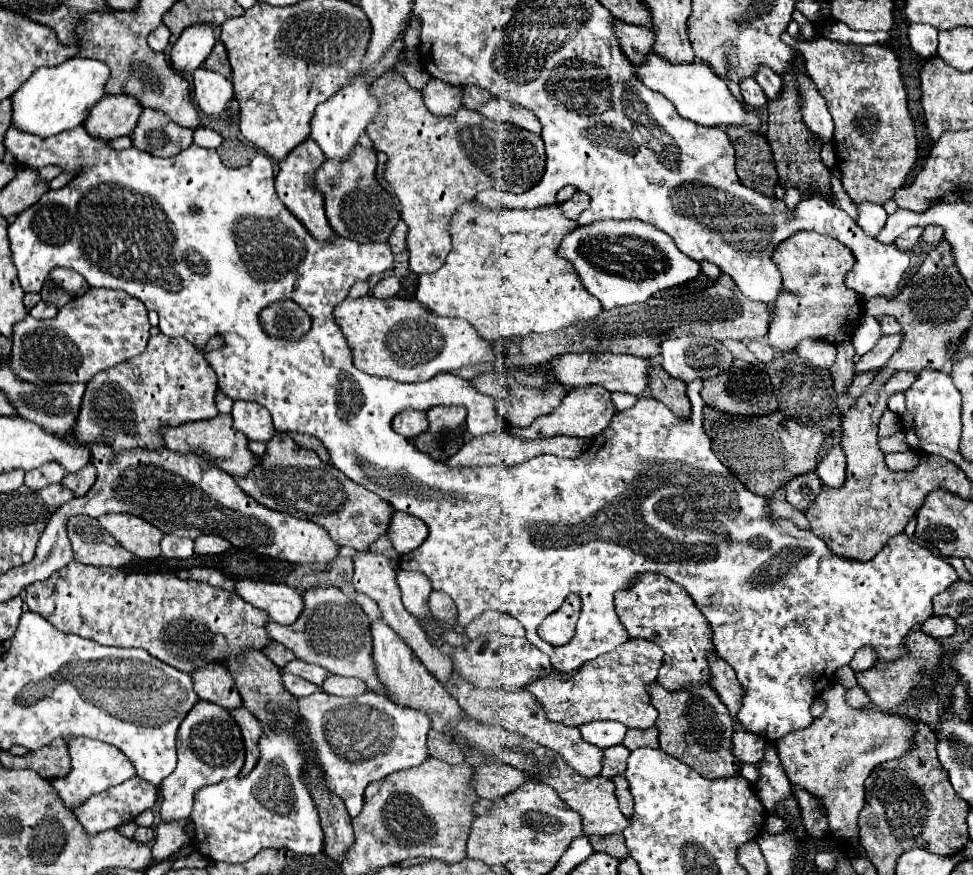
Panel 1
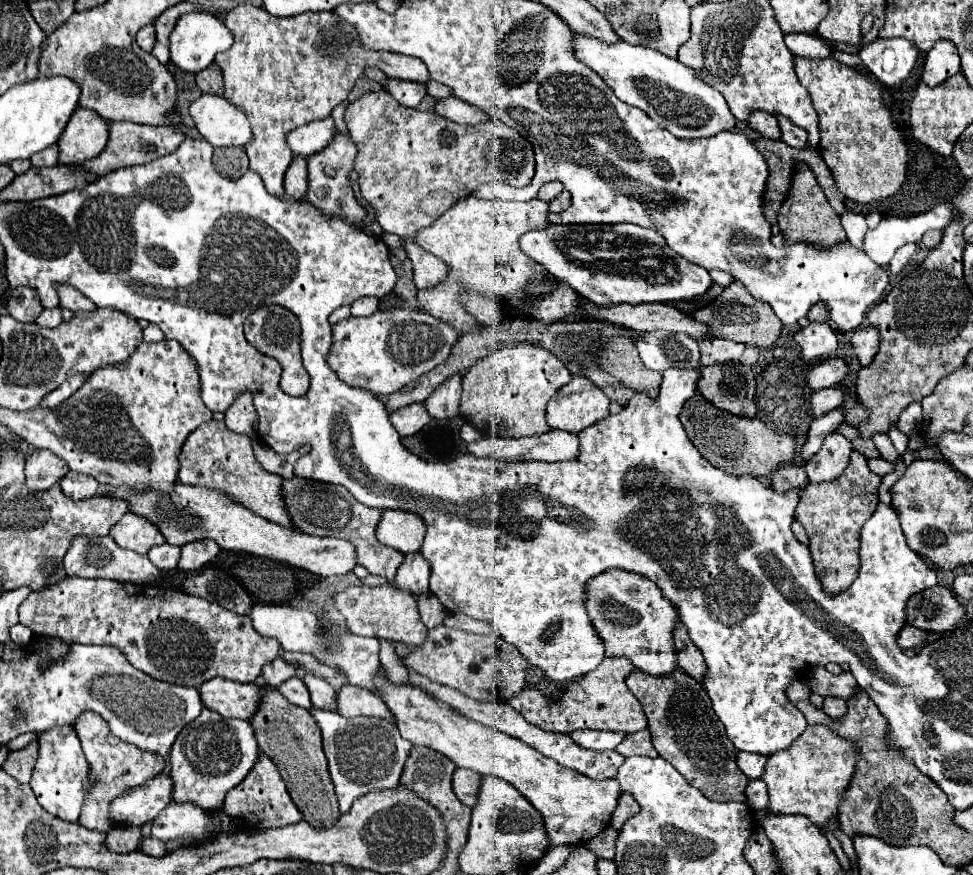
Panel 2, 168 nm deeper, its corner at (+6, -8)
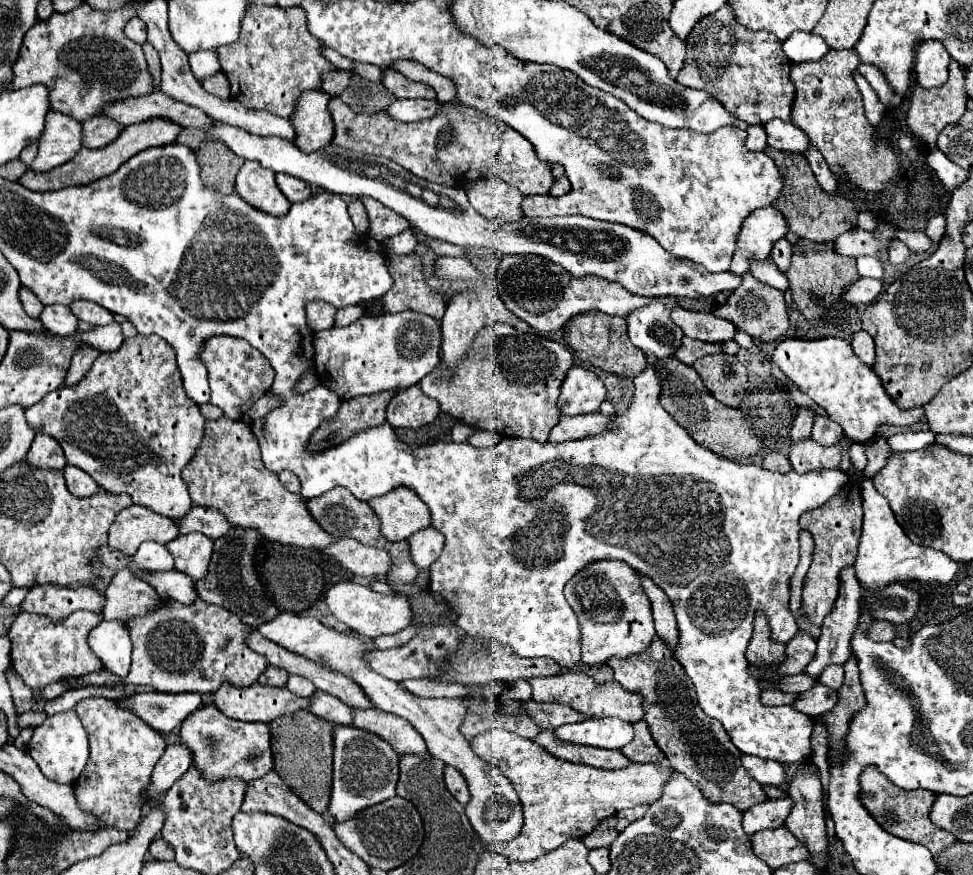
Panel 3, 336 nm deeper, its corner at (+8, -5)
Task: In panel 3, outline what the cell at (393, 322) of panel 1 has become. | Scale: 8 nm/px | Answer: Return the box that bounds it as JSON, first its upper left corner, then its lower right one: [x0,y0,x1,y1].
[315,313,441,401]

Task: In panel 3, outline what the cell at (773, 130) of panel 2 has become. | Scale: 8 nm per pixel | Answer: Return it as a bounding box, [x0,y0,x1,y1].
[763,119,809,153]

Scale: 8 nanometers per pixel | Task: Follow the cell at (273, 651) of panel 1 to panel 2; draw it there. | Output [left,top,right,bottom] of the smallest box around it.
[261,656,297,688]

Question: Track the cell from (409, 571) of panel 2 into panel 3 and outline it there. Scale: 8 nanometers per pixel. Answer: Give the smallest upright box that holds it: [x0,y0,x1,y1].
[409,529,443,573]

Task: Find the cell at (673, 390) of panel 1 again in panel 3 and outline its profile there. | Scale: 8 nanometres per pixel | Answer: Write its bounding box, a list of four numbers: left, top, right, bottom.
[563,313,647,379]

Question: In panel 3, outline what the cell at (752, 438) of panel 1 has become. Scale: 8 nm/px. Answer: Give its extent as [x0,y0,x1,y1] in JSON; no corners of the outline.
[655,357,765,459]

